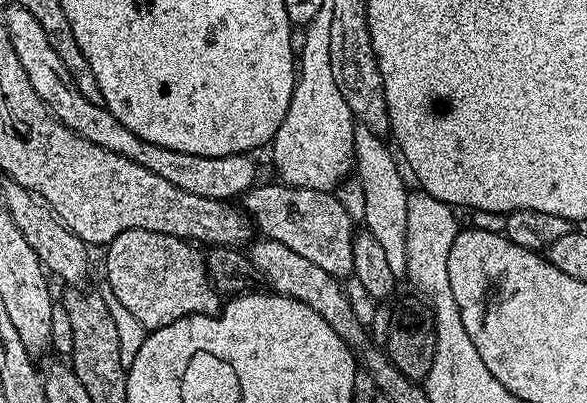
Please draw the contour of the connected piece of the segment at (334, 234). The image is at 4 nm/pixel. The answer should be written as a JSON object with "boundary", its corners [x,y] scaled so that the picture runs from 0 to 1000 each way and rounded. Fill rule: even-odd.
{"boundary":[[[480,449],[467,452],[443,452],[412,486],[411,511],[428,536],[433,571],[450,593],[479,598],[486,618],[499,618],[499,628],[533,648],[533,658],[554,667],[554,677],[572,687],[596,685],[608,563],[588,529],[574,484],[540,469],[492,464]]]}

